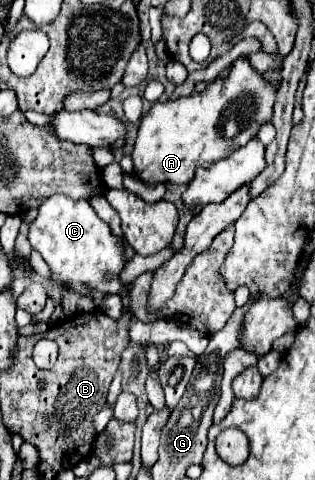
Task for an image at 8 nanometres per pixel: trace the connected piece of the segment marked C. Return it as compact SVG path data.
M65 194L49 196L41 206L37 218L29 226L27 240L51 268L53 282L71 288L79 294L119 294L123 300L123 314L131 312L129 296L119 280L125 266L123 240L113 236L109 224L105 224L91 208L87 200L71 200Z

